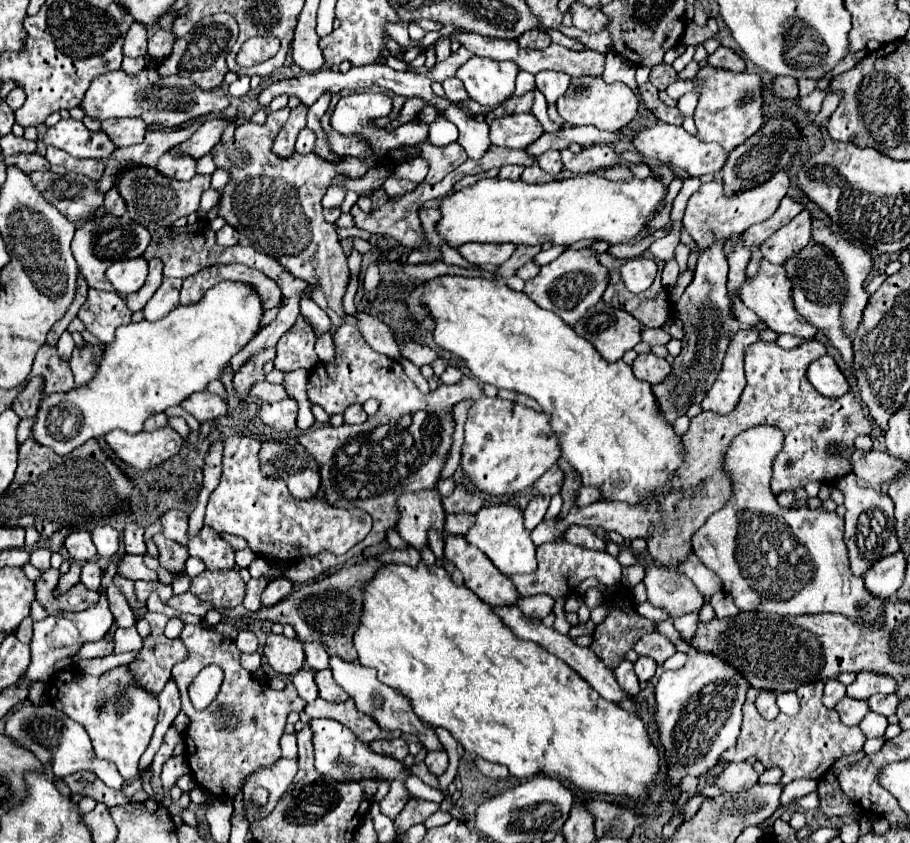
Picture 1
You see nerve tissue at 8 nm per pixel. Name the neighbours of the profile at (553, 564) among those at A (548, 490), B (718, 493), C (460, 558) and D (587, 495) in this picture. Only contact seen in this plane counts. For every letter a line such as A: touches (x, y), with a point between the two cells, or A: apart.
A: apart
B: touches (548, 541)
C: touches (514, 586)
D: apart

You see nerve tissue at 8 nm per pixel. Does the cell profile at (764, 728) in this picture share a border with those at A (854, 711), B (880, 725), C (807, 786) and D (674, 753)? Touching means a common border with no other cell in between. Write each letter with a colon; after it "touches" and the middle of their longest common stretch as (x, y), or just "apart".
A: touches (842, 721)
B: touches (862, 731)
C: touches (801, 778)
D: touches (737, 736)

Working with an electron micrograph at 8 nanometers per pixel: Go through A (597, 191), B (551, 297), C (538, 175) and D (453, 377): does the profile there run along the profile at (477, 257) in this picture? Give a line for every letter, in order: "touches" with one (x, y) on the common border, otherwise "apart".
A: touches (487, 243)
B: apart
C: apart
D: apart

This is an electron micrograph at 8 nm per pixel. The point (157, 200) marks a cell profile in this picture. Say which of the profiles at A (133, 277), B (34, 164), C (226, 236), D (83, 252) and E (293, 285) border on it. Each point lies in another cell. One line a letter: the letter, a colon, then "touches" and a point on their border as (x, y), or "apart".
A: apart
B: apart
C: apart
D: touches (137, 222)
E: touches (161, 227)

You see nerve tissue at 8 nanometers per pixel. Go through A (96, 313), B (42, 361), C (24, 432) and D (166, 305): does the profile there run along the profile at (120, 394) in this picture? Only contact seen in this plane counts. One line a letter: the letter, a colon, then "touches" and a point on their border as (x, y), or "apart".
A: touches (115, 332)
B: touches (58, 392)
C: touches (33, 426)
D: touches (163, 316)

